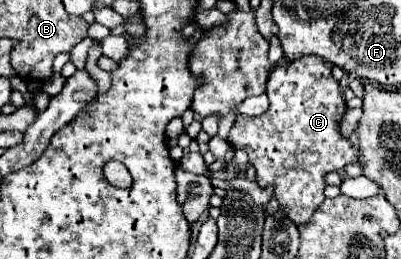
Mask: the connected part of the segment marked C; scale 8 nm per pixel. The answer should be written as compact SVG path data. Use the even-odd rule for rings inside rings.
M301 57L293 63L279 63L271 73L267 81L267 95L271 101L271 107L267 113L259 117L249 115L237 115L235 125L229 131L229 143L233 149L245 149L251 165L255 167L257 183L261 187L273 185L273 197L279 201L279 205L285 209L287 217L291 221L297 221L297 225L303 225L311 219L313 211L321 205L325 199L325 175L331 171L341 171L349 163L359 161L359 149L351 145L347 137L339 133L341 117L347 111L345 97L341 93L339 83L331 75L331 69L325 65L321 57Z

